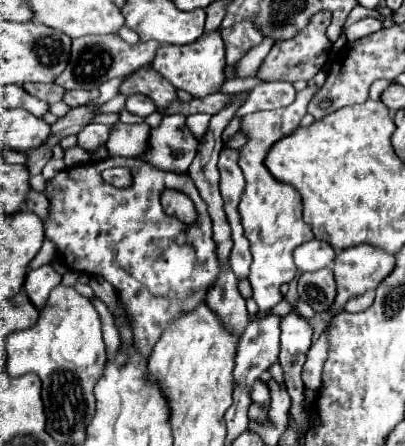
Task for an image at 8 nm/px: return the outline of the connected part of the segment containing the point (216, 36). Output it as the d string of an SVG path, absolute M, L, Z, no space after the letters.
M209 31L199 37L199 41L193 41L191 45L163 45L159 47L159 53L155 55L155 61L151 61L151 67L161 73L167 81L171 81L177 89L189 91L193 97L207 97L215 91L219 91L225 67L225 45L221 39L221 31Z

